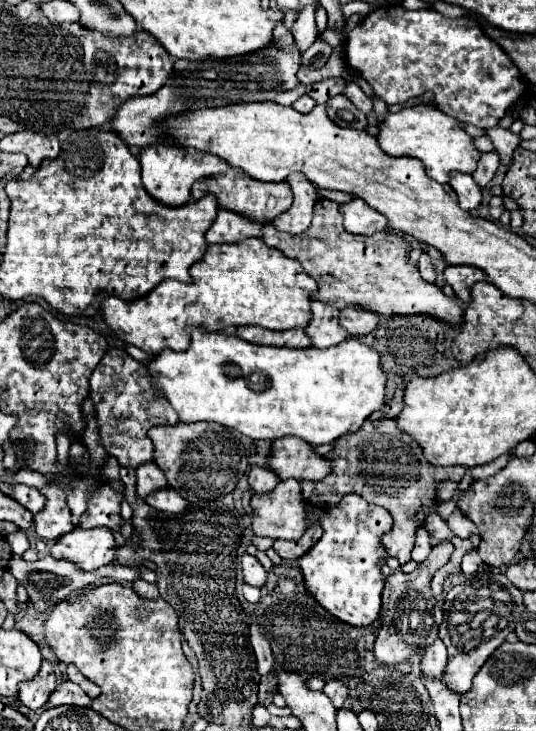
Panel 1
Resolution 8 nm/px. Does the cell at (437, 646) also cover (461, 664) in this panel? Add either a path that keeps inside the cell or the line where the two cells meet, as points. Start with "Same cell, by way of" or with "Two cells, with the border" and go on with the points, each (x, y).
Two cells, with the border (440, 681), (442, 675), (445, 674), (445, 668), (447, 665), (447, 652)

